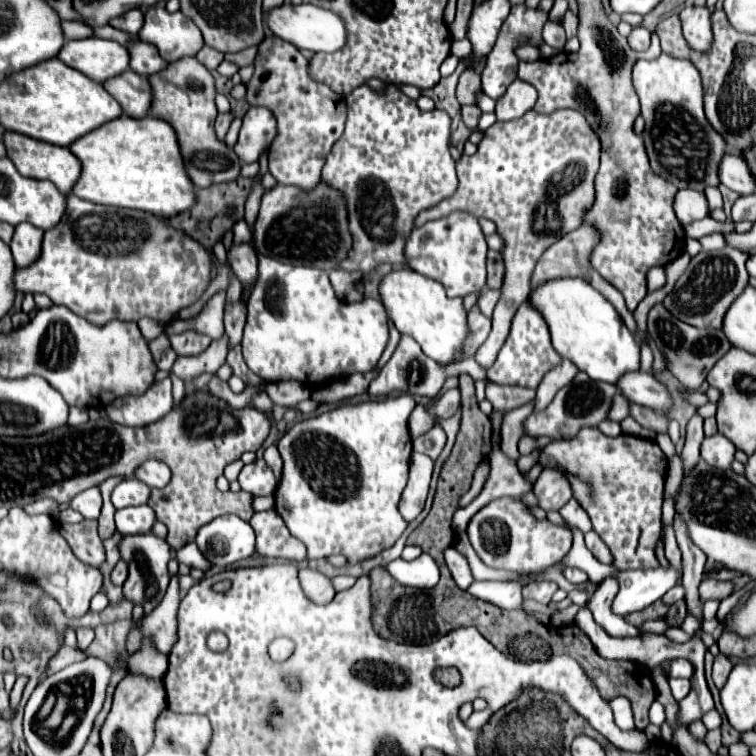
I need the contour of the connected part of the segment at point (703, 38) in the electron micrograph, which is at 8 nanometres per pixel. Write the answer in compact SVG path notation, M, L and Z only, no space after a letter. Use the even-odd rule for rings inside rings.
M685 7L681 11L681 23L683 23L683 37L687 45L699 53L707 53L713 43L711 33L711 13L707 7Z

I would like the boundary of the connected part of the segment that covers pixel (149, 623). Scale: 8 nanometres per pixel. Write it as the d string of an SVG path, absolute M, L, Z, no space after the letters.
M173 575L161 605L151 615L147 615L137 627L131 629L126 641L129 655L137 653L145 639L149 639L159 653L169 655L169 651L177 643L179 601L179 575Z

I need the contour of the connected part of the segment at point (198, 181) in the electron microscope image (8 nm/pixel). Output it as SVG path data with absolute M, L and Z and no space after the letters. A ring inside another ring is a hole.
M183 57L179 61L167 63L163 71L153 73L153 77L149 75L147 81L153 89L149 115L167 121L175 129L185 171L195 189L237 179L241 161L233 149L229 149L223 141L217 139L213 131L213 123L217 119L217 107L215 107L217 89L215 89L215 79L207 71L207 67L201 65L195 57Z

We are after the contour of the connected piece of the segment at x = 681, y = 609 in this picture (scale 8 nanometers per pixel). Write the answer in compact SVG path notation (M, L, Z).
M677 601L677 603L673 603L673 605L671 605L671 609L667 611L665 621L667 621L667 625L671 625L671 627L681 627L681 623L683 623L685 615L687 615L685 603L683 603L683 601Z

